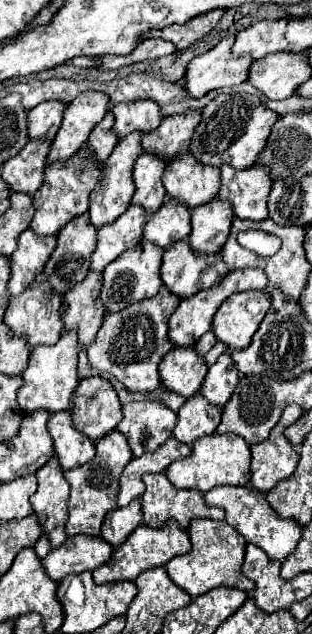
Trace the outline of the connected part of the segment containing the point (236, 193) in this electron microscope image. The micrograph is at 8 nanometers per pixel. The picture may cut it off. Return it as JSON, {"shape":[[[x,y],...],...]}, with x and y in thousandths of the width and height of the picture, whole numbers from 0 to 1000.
{"shape":[[[721,260],[721,263],[708,263],[702,314],[740,320],[753,342],[843,349],[856,342],[856,314],[869,304],[869,292],[875,292],[875,285],[862,282],[862,270],[849,270],[849,263],[837,263],[837,260],[811,260],[811,263],[779,267],[779,270]]]}

